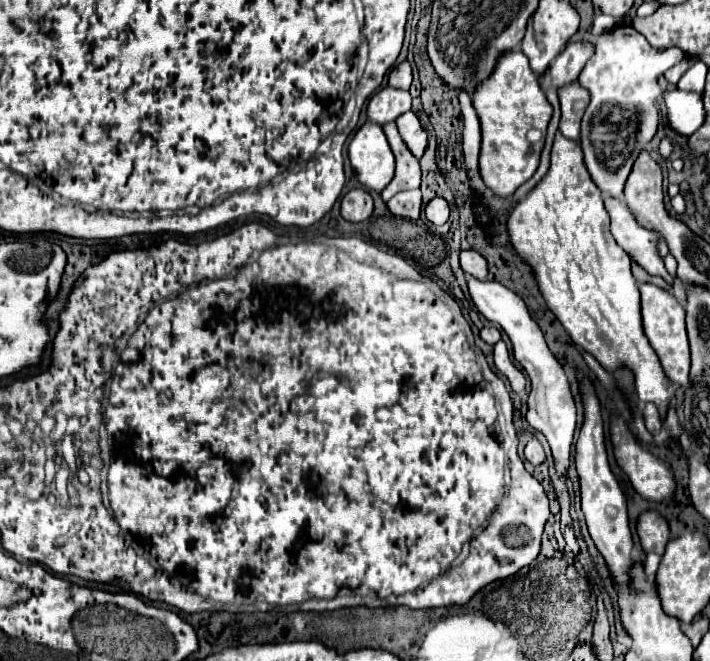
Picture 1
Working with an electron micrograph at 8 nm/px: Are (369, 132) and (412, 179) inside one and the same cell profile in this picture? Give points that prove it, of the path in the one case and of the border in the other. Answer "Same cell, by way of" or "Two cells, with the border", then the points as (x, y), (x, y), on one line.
Two cells, with the border (380, 193), (393, 179), (396, 168), (393, 151), (389, 146), (382, 127)

